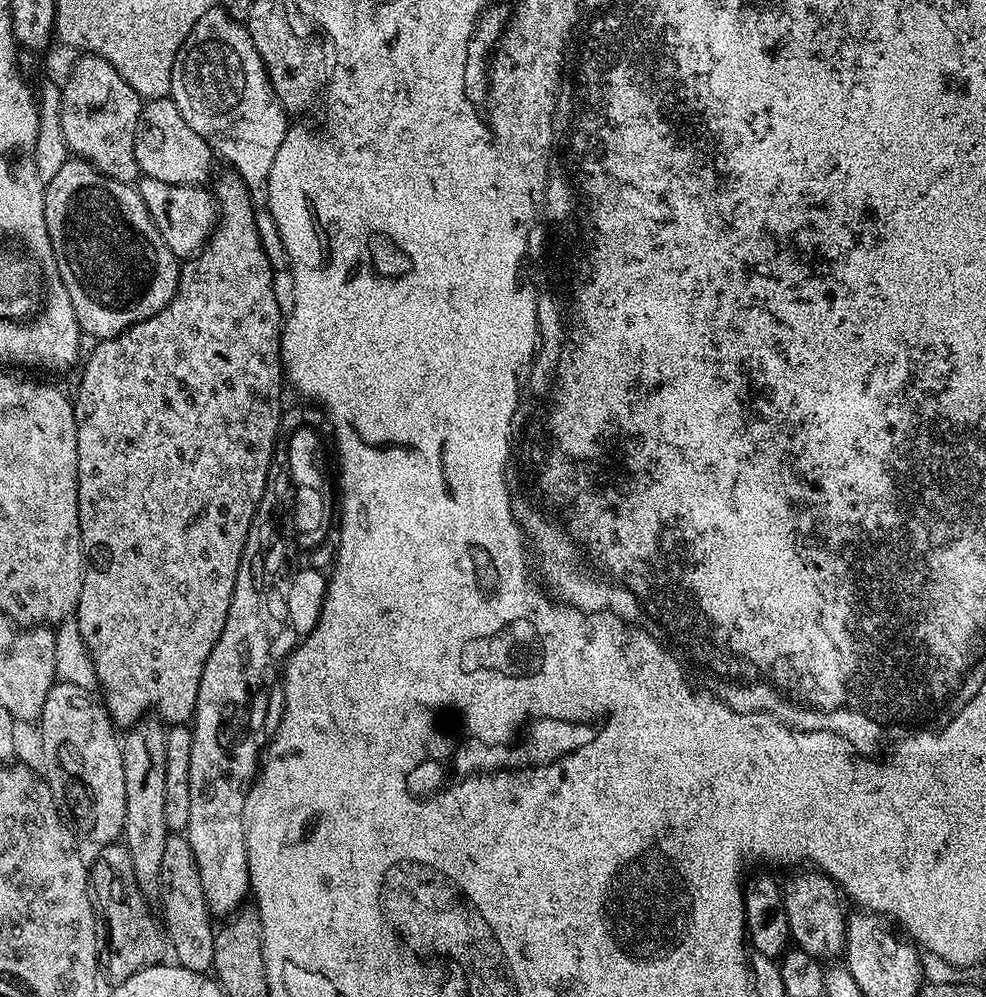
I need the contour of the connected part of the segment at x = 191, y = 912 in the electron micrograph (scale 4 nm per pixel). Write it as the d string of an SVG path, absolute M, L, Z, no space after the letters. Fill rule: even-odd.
M169 834L163 851L160 874L159 911L170 952L175 963L186 970L205 974L212 972L214 962L214 917L206 906L202 892L202 878L198 878L198 862L194 862L194 850L190 850L187 835ZM164 911L164 916L163 912Z

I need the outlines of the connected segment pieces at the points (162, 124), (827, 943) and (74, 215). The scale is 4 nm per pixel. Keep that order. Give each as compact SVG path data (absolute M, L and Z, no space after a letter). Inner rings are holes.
M170 98L149 100L143 105L142 119L136 130L134 154L141 173L158 178L158 182L195 186L209 183L207 180L212 172L214 153L197 131L182 118L181 111Z
M819 870L793 872L796 873L782 884L786 918L790 918L791 943L821 962L832 962L843 957L848 918L846 908L840 905L842 896L836 881Z
M69 158L58 174L55 174L54 178L45 183L44 217L46 218L46 230L50 238L50 246L54 246L54 258L58 262L58 274L66 286L66 294L70 294L70 302L74 306L74 314L78 318L81 333L85 337L96 336L92 338L95 338L97 341L112 340L118 334L122 334L132 324L149 320L151 316L161 312L174 298L176 287L180 281L181 261L170 250L170 246L166 246L166 242L162 242L162 234L158 234L158 226L154 226L154 222L142 202L139 191L133 185L123 184L114 178L103 176L96 167L92 164L87 164L85 160Z

